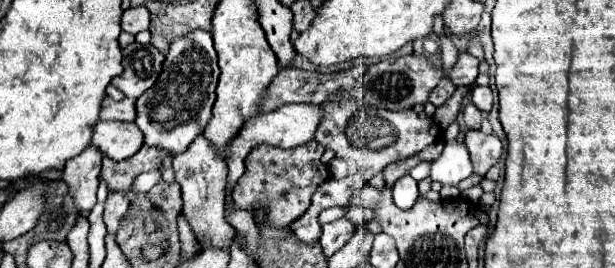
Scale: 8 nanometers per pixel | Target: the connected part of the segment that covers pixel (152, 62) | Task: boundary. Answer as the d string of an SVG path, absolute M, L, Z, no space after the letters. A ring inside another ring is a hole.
M132 43L122 49L122 57L124 73L114 77L112 85L116 85L126 97L138 99L158 79L164 55L152 45Z

